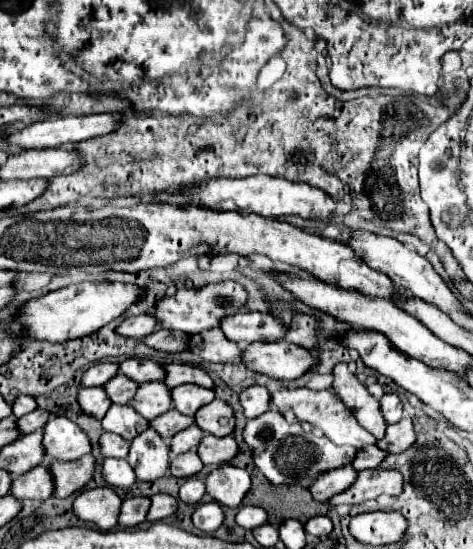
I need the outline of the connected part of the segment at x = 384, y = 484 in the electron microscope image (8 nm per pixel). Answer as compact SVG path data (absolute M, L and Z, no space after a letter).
M360 470L356 482L346 488L344 492L330 498L328 504L340 506L340 504L362 504L366 500L376 500L380 494L398 496L402 492L404 480L398 470Z

